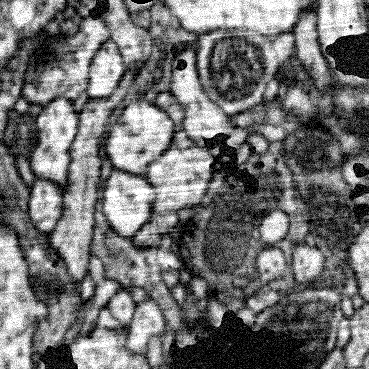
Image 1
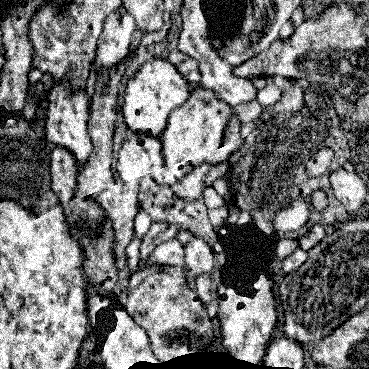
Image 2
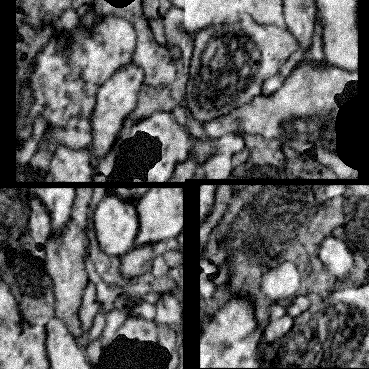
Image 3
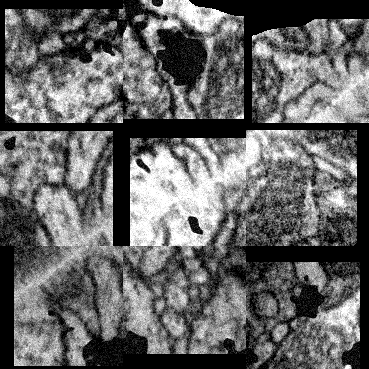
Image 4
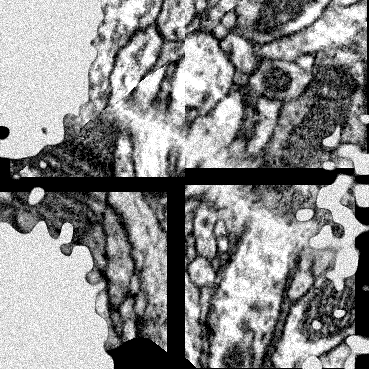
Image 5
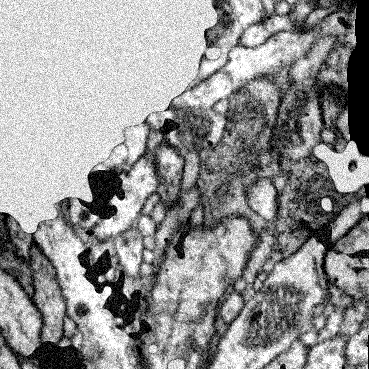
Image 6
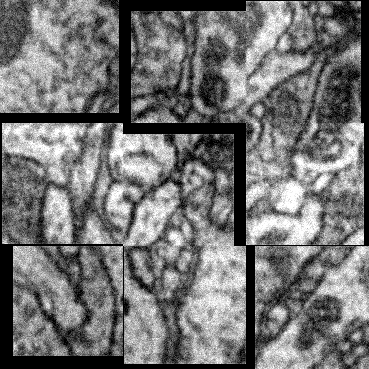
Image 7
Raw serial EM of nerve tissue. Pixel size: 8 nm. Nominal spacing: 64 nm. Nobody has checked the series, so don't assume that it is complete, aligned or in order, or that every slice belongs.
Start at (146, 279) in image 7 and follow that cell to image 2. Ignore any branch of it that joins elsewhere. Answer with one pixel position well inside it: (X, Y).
(191, 189)

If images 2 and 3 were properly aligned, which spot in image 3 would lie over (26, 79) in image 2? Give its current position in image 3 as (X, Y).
(31, 117)

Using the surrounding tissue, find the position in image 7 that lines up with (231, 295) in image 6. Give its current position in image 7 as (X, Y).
(278, 301)

